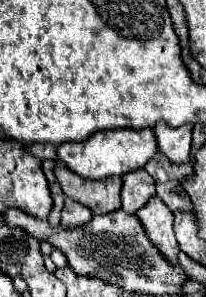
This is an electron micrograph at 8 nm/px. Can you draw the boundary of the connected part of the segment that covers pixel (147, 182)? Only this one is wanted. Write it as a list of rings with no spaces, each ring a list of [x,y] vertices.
[[[141,168],[137,172],[129,172],[123,176],[121,188],[121,208],[127,214],[135,214],[139,208],[147,204],[155,196],[155,182],[153,178]]]

